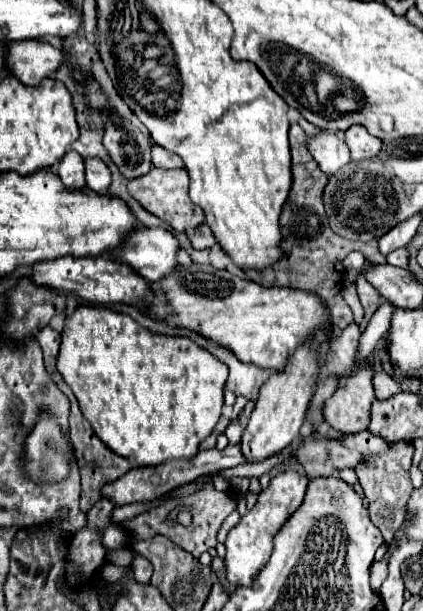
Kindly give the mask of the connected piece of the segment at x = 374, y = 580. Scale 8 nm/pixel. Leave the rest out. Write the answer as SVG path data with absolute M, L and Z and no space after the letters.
M395 545L389 547L387 555L385 555L381 561L375 561L375 563L371 565L371 581L369 581L369 583L371 583L371 589L377 593L379 592L383 581L387 579L387 561L389 561L389 555L391 555L393 547L395 547Z

